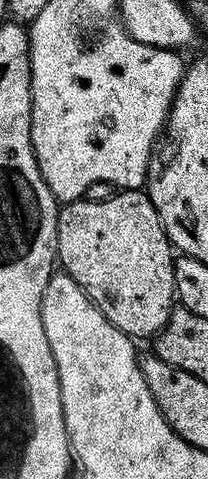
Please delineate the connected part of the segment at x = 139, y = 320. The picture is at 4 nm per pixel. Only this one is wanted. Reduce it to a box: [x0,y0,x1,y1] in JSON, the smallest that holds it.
[56,189,176,341]

